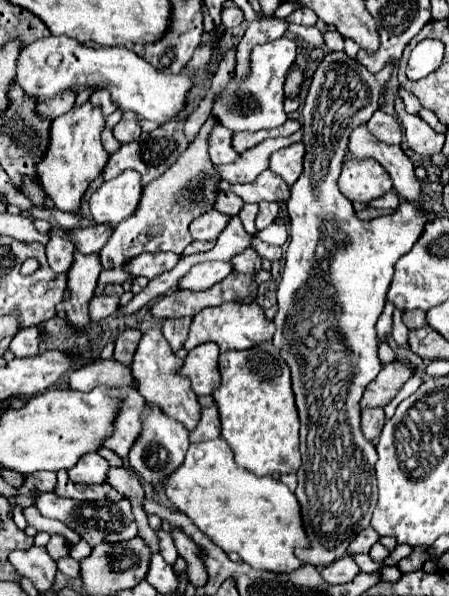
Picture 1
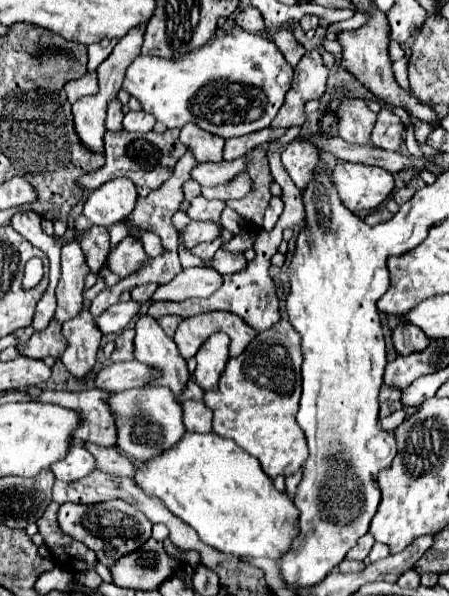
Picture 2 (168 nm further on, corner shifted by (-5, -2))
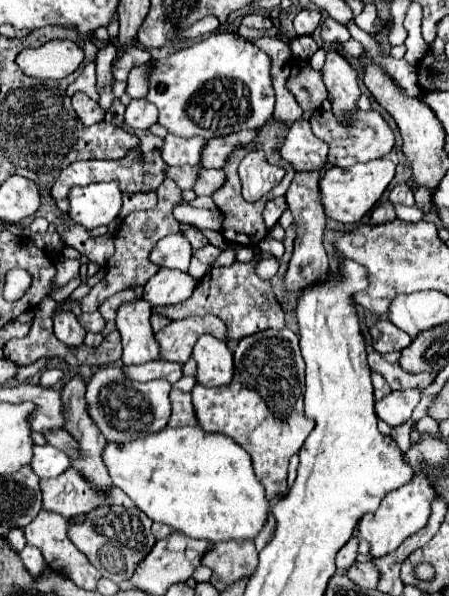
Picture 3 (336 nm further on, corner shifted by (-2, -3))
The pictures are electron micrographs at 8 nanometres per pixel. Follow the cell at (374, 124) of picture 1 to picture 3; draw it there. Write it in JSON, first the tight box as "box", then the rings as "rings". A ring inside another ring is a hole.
{"box":[309,109,395,167],"rings":[[[317,109],[311,115],[309,123],[311,123],[313,133],[319,135],[319,139],[323,139],[329,145],[329,157],[327,157],[329,165],[351,167],[355,163],[367,163],[371,159],[381,159],[381,157],[387,157],[395,145],[393,131],[389,129],[389,125],[383,121],[383,117],[377,111],[355,109],[355,119],[351,119],[351,123],[347,125],[347,123],[339,123],[333,111]]]}

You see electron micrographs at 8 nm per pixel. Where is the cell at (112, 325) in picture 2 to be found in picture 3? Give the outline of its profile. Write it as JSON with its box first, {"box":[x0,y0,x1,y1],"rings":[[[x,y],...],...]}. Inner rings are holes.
{"box":[77,311,105,333],"rings":[[[95,311],[95,313],[81,313],[77,319],[79,319],[79,323],[81,323],[81,327],[85,331],[101,333],[103,327],[105,327],[105,321],[103,321],[103,317],[101,317],[99,311]]]}

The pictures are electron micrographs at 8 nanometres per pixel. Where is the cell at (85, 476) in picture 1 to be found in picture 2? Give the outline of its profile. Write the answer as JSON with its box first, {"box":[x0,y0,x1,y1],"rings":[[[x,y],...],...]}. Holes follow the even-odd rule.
{"box":[50,446,96,482],"rings":[[[72,446],[68,456],[56,462],[54,466],[50,466],[50,470],[54,472],[56,480],[74,482],[78,478],[86,478],[90,470],[96,470],[96,464],[94,464],[94,456],[84,446]]]}

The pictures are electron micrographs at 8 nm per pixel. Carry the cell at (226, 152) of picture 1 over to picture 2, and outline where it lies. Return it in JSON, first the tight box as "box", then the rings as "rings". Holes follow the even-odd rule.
{"box":[180,122,226,162],"rings":[[[188,122],[180,132],[180,140],[194,152],[198,162],[222,162],[222,146],[226,142],[224,138],[200,130],[198,126]]]}

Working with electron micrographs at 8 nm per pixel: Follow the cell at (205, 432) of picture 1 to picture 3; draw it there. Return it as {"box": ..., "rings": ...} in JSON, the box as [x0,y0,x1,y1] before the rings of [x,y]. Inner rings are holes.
{"box":[169,389,197,427],"rings":[[[173,389],[169,393],[171,399],[171,417],[169,417],[169,427],[183,427],[183,425],[197,425],[191,395],[183,393],[179,389]]]}

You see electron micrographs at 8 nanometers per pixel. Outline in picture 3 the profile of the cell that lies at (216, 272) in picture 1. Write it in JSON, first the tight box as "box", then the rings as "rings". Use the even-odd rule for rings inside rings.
{"box":[143,269,197,305],"rings":[[[159,269],[143,287],[143,299],[157,305],[175,305],[195,291],[197,279],[175,269]]]}

